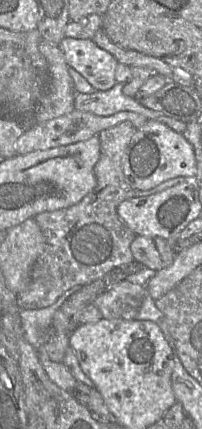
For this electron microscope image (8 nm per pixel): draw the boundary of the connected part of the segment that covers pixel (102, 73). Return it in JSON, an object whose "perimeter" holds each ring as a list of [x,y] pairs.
{"perimeter":[[[65,37],[58,47],[67,66],[77,71],[97,91],[105,91],[115,85],[118,61],[92,39]]]}

